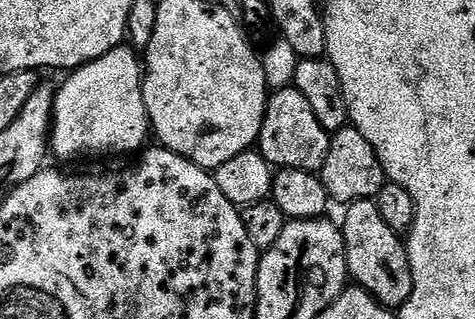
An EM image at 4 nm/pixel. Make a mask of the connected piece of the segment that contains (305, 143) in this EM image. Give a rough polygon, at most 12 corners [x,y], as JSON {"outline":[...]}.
{"outline":[[276,89],[259,151],[274,169],[320,173],[331,133],[307,98]]}

